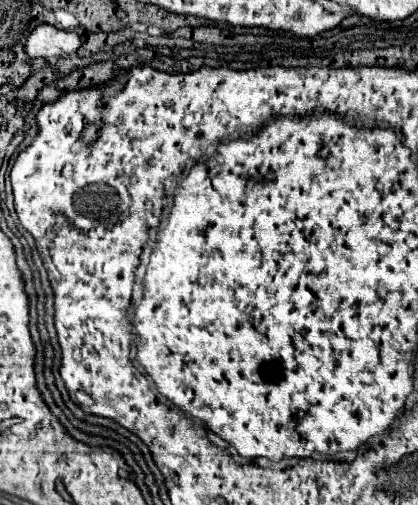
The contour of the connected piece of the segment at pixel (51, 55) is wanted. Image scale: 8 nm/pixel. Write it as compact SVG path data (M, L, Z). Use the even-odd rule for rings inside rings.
M36 24L24 44L24 52L30 58L56 60L60 56L74 54L80 48L80 36L66 32L50 24Z

